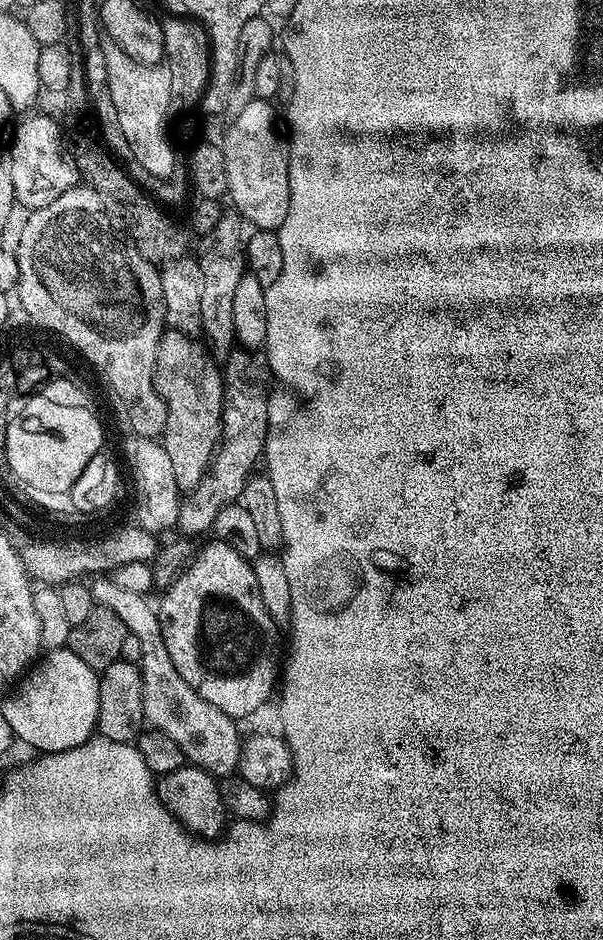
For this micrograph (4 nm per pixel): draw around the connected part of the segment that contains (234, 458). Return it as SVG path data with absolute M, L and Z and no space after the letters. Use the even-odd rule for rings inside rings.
M258 402L258 434L254 430L254 410L242 410L242 408L225 408L222 410L220 419L220 442L213 456L211 464L208 465L206 475L183 497L181 507L184 510L184 527L192 536L199 535L199 532L208 532L212 527L214 518L218 518L218 510L222 506L237 501L244 489L244 482L253 475L252 466L263 457L264 443L268 437L268 402ZM242 428L244 428L244 440L242 440Z

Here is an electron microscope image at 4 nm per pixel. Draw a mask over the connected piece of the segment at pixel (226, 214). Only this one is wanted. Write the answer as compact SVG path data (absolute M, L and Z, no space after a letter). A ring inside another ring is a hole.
M225 209L214 230L201 237L200 246L196 251L202 272L202 297L198 320L202 322L202 328L215 351L226 349L229 351L235 343L233 299L241 278L246 275L247 267L247 241L244 228L246 229L246 226L242 215L236 209Z

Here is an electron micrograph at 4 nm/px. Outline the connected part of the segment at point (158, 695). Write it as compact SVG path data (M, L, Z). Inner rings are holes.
M96 578L91 581L92 599L97 605L106 606L126 622L128 630L138 638L142 645L142 658L140 659L140 677L142 678L142 706L144 707L144 719L155 731L166 734L170 738L178 738L178 730L174 728L174 718L178 710L184 710L184 706L196 706L196 699L200 697L174 670L174 662L170 662L170 650L166 650L166 642L162 638L162 626L155 607L147 604L145 597L133 590L123 589L112 578Z

